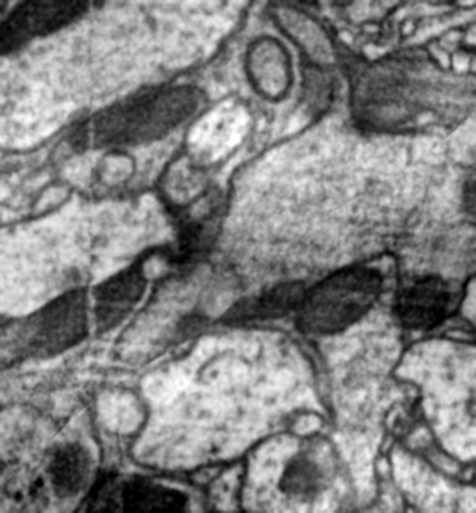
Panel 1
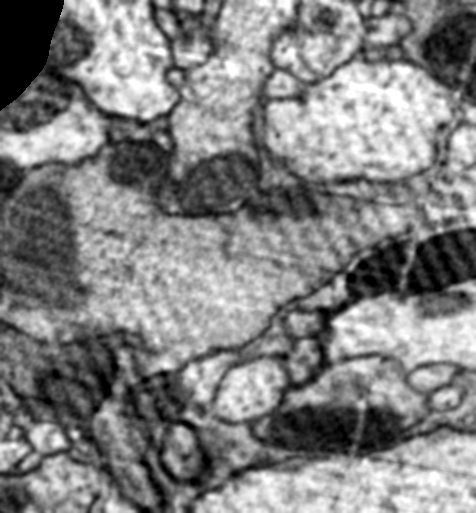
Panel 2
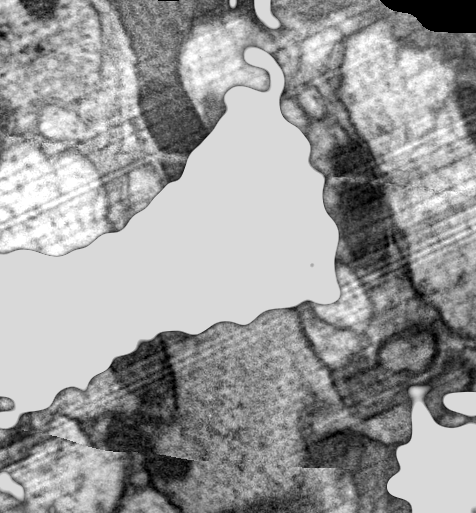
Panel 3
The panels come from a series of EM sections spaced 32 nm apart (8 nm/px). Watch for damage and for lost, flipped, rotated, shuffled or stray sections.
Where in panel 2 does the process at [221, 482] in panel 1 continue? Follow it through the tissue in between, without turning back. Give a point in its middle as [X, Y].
[391, 26]

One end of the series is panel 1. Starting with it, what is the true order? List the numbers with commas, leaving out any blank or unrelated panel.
1, 3, 2

